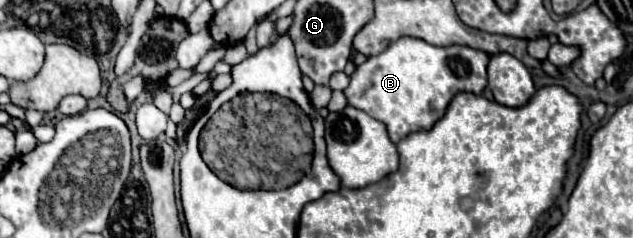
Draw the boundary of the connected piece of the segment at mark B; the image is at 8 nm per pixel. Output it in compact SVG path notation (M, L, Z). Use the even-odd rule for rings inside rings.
M402 36L394 42L390 42L384 52L380 52L376 56L368 56L364 64L356 66L354 74L350 76L348 88L344 90L344 96L348 98L350 106L364 110L372 118L384 122L386 128L388 128L390 140L396 144L410 132L428 130L430 126L434 126L434 122L438 118L442 118L442 114L446 112L450 98L454 94L458 94L458 90L482 94L482 90L488 84L486 82L488 60L490 60L490 56L486 52L474 50L470 46L458 46L458 44L454 44L454 46L432 46L432 44L428 44L420 38Z

